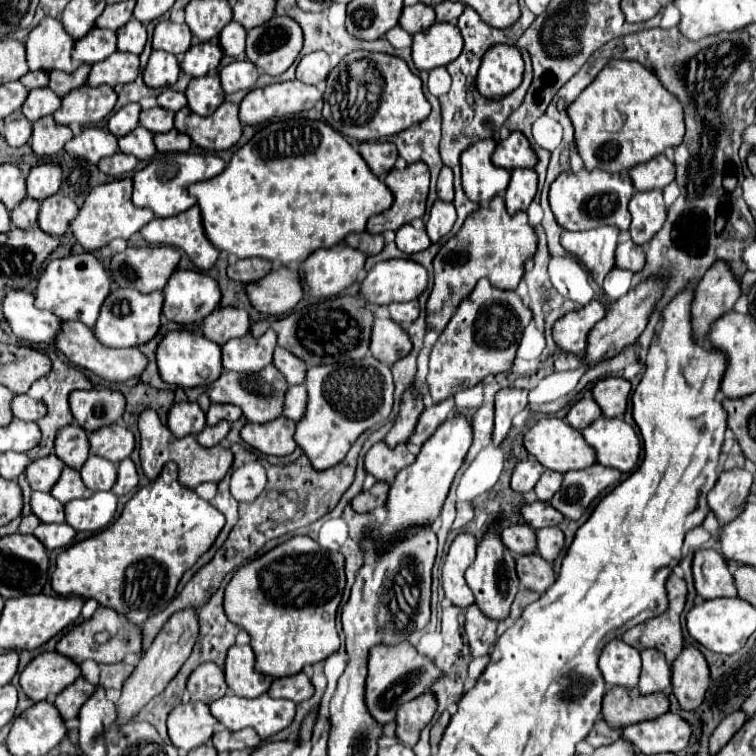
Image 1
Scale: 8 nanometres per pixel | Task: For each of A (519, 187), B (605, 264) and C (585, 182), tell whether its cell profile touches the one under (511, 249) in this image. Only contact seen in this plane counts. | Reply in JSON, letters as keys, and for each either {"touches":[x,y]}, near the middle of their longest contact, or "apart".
{"A":{"touches":[507,210]},"B":"apart","C":"apart"}

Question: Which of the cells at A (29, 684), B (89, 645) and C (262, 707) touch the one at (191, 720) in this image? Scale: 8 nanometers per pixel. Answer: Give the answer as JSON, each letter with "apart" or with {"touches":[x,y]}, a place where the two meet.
{"A":"apart","B":"apart","C":{"touches":[213,716]}}

